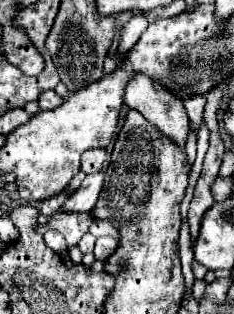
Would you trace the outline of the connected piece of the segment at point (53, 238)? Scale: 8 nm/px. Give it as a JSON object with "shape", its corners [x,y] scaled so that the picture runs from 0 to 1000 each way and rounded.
{"shape":[[[205,726],[205,739],[188,745],[188,771],[197,771],[231,803],[248,803],[248,809],[274,809],[274,803],[291,796],[274,752],[265,752],[248,732],[231,732],[231,726]]]}

